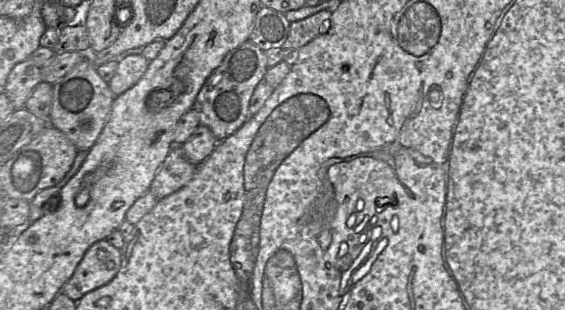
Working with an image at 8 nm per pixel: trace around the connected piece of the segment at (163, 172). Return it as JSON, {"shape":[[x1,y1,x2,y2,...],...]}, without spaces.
{"shape":[[174,145,164,162,159,167,150,192,159,200,185,186,194,176,197,166,183,154,181,145]]}

